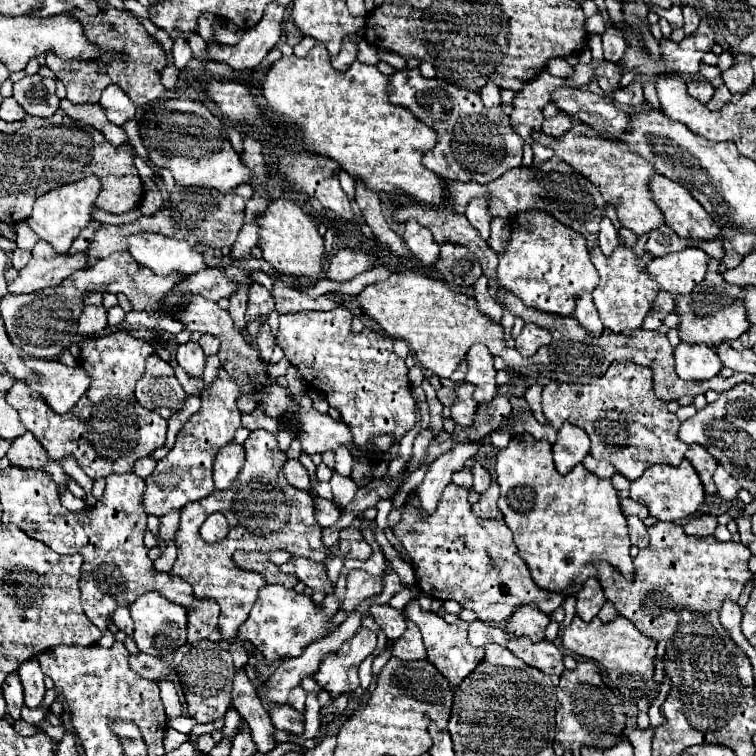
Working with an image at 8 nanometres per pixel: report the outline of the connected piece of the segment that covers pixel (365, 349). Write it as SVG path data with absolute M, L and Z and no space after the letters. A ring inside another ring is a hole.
M336 308L330 312L296 312L280 316L278 344L284 350L288 362L298 368L300 374L306 374L306 382L316 390L322 390L328 404L340 412L340 416L354 430L354 442L364 444L374 436L394 434L400 440L408 430L414 428L414 398L408 382L408 368L402 358L392 352L392 338L364 328L362 334L350 332L352 314L346 308Z

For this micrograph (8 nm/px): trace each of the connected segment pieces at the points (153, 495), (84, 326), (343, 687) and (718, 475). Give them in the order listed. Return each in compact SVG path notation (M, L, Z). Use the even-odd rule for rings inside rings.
M218 370L218 376L214 382L202 390L200 400L202 406L196 414L188 418L188 422L180 428L176 436L174 448L168 452L166 458L162 458L154 472L144 480L146 490L142 494L142 506L146 514L164 516L170 510L180 510L188 502L202 500L214 492L214 480L212 480L212 462L218 452L218 448L226 446L234 440L234 432L240 426L240 410L236 406L236 400L240 396L238 384L226 370Z
M86 306L80 316L80 334L90 336L108 326L106 322L106 308L104 306Z
M358 628L354 638L346 640L336 652L320 662L316 682L332 698L340 694L352 694L360 686L356 676L360 662L370 656L376 648L376 632L368 628Z
M718 466L714 472L714 484L716 484L718 496L722 496L724 500L734 500L738 496L738 490L740 490L738 482L722 466Z

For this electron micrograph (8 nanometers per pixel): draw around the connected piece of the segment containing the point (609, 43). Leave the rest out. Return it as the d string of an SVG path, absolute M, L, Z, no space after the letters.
M606 28L602 34L602 48L606 62L618 62L626 50L626 42L622 36L618 36L618 32L614 32L614 28Z

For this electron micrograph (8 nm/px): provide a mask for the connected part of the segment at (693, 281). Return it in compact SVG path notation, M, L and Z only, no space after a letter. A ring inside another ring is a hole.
M686 248L676 254L654 258L648 264L648 276L666 292L690 294L696 284L706 276L708 254L700 248Z

